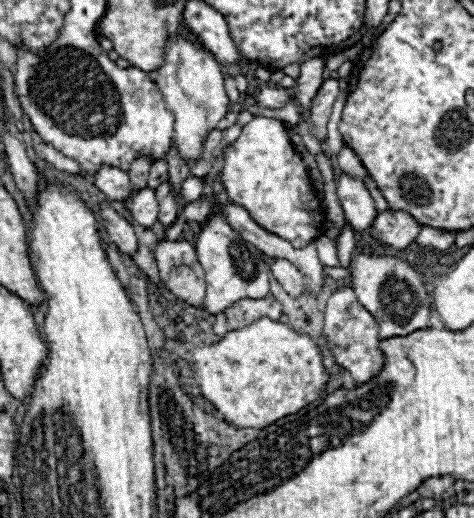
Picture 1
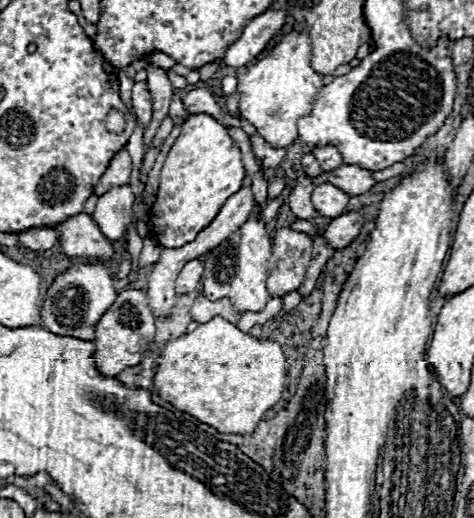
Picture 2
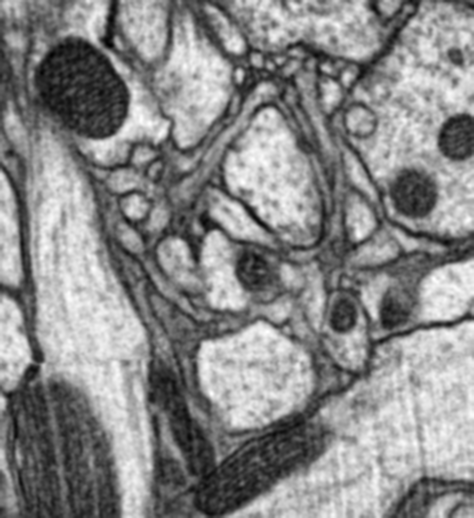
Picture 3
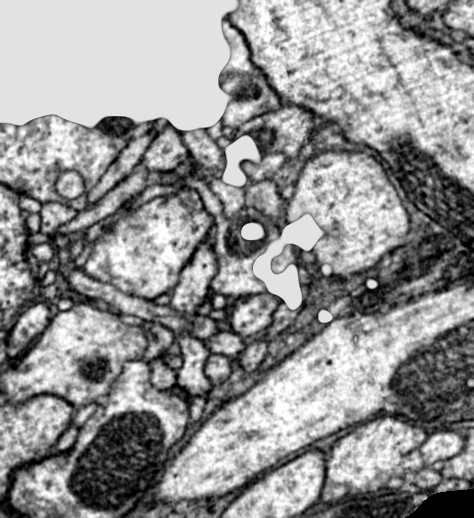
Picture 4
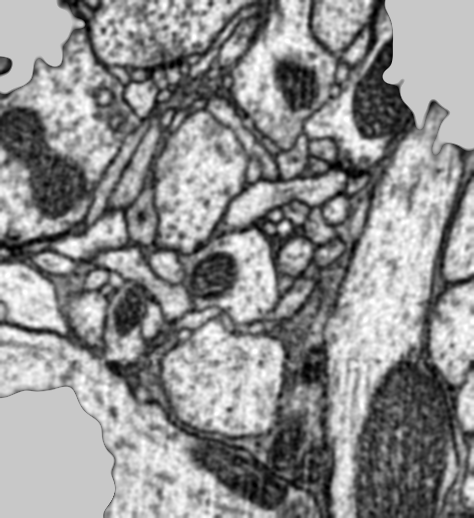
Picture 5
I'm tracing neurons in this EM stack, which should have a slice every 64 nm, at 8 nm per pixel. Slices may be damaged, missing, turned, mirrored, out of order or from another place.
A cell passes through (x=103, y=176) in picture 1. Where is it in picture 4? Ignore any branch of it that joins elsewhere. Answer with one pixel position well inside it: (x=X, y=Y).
(x=193, y=378)

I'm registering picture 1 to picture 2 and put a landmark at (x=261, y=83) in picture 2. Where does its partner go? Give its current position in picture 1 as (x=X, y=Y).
(x=209, y=80)

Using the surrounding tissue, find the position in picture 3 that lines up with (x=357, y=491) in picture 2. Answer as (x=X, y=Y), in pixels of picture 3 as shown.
(x=124, y=485)

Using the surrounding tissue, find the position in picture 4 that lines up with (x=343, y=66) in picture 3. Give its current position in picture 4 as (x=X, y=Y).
(x=27, y=212)

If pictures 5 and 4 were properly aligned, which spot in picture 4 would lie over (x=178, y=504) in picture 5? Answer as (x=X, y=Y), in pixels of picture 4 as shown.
(x=455, y=134)

